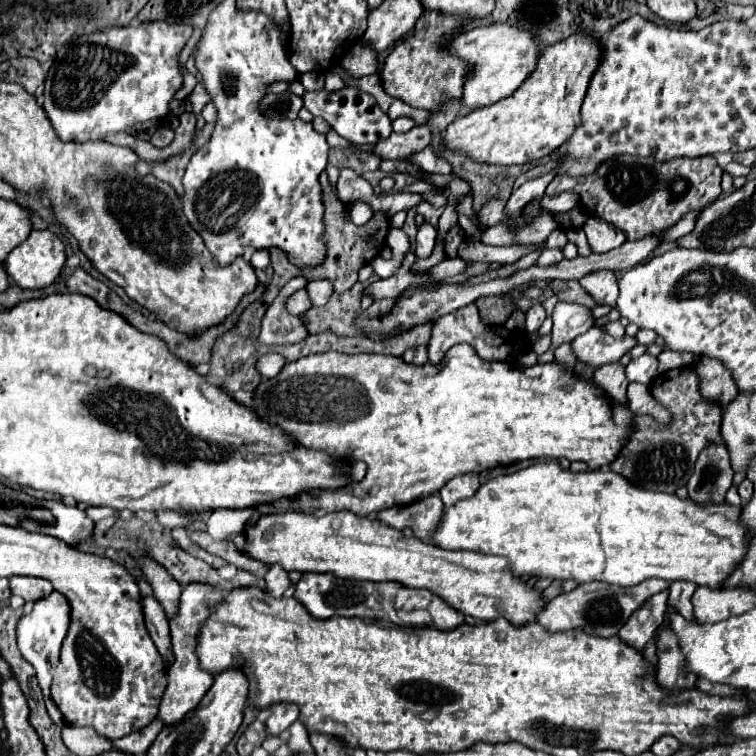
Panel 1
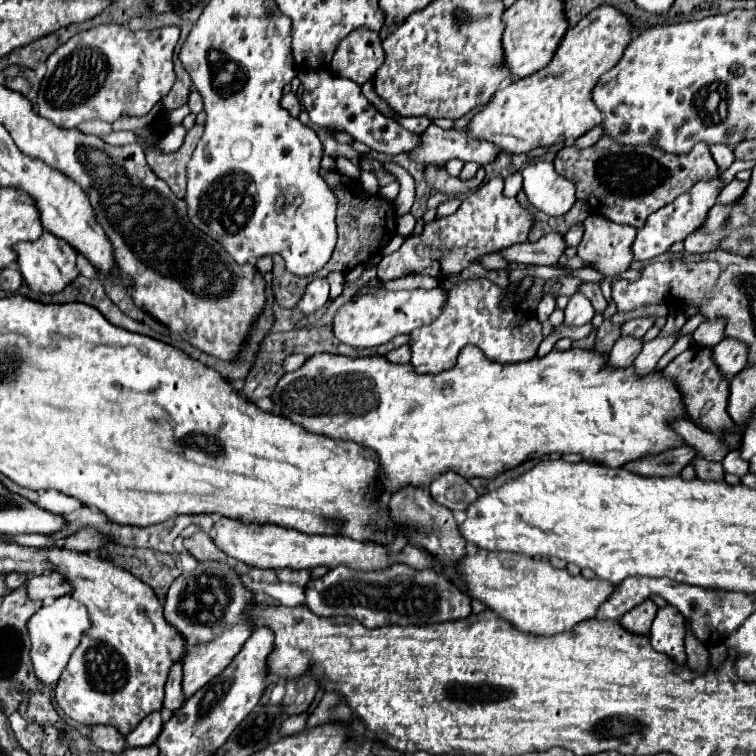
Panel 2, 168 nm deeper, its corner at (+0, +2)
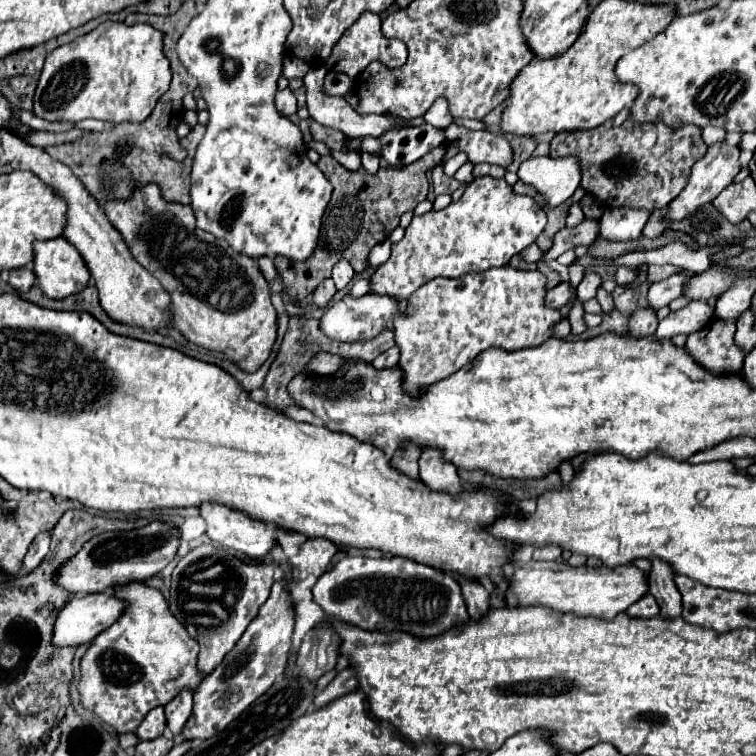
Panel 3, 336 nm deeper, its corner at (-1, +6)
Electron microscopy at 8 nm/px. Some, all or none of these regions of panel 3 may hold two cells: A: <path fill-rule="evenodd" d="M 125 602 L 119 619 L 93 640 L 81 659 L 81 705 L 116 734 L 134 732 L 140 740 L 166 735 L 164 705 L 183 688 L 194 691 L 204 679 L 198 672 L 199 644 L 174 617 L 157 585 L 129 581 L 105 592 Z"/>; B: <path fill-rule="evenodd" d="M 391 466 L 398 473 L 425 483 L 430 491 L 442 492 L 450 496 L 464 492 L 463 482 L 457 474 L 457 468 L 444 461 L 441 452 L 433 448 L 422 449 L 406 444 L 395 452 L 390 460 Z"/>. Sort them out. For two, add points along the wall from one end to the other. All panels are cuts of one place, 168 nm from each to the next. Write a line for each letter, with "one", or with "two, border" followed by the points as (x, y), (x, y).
A: two, border (163, 706), (155, 706), (142, 719), (134, 732)
B: two, border (422, 450), (417, 460), (419, 480)

